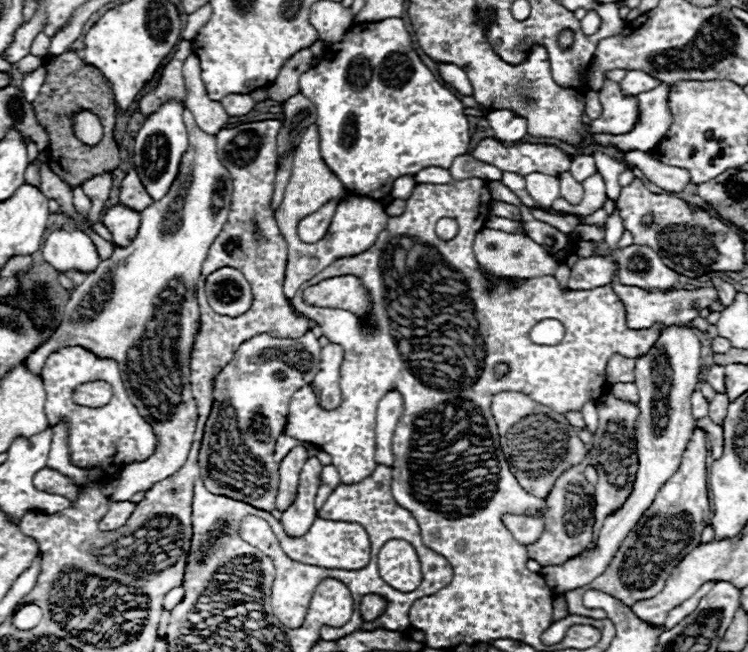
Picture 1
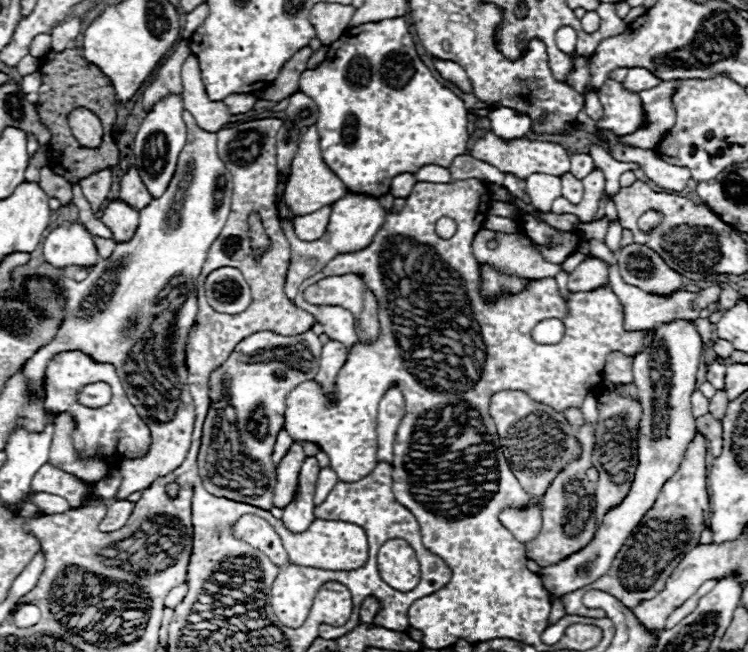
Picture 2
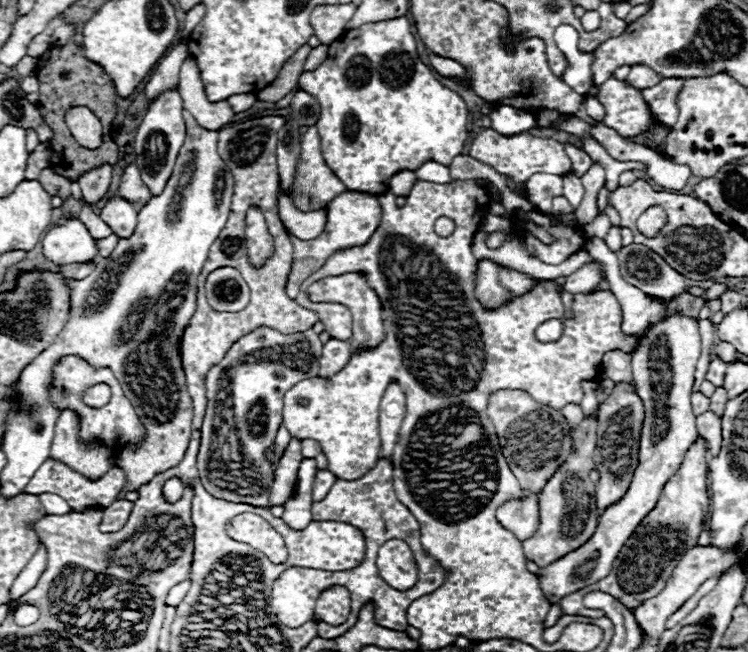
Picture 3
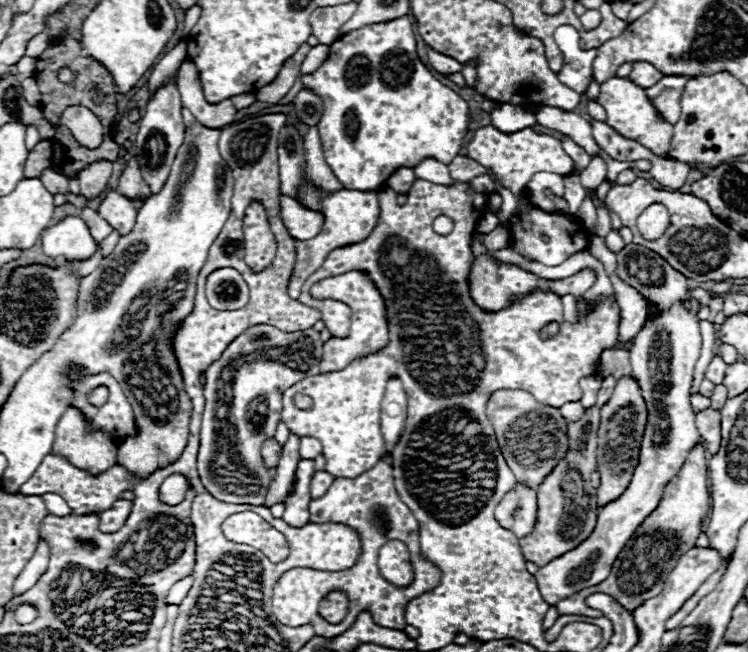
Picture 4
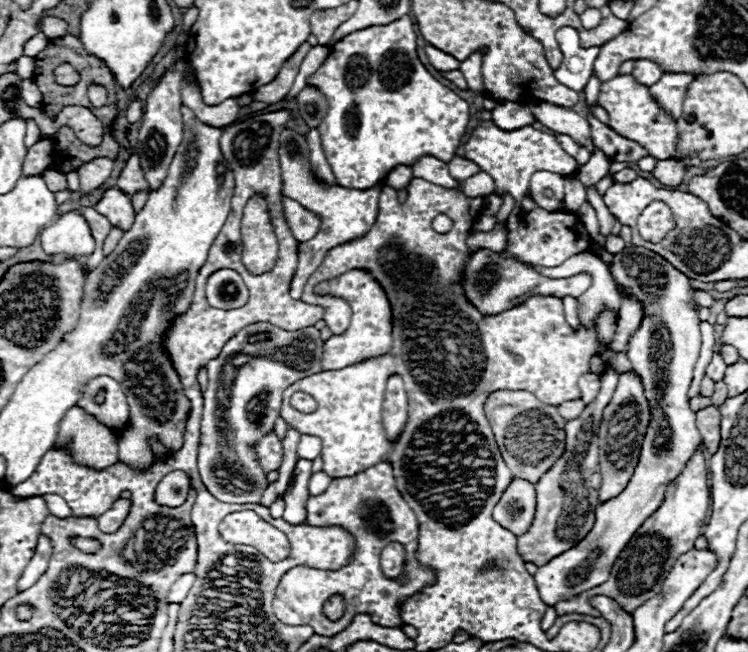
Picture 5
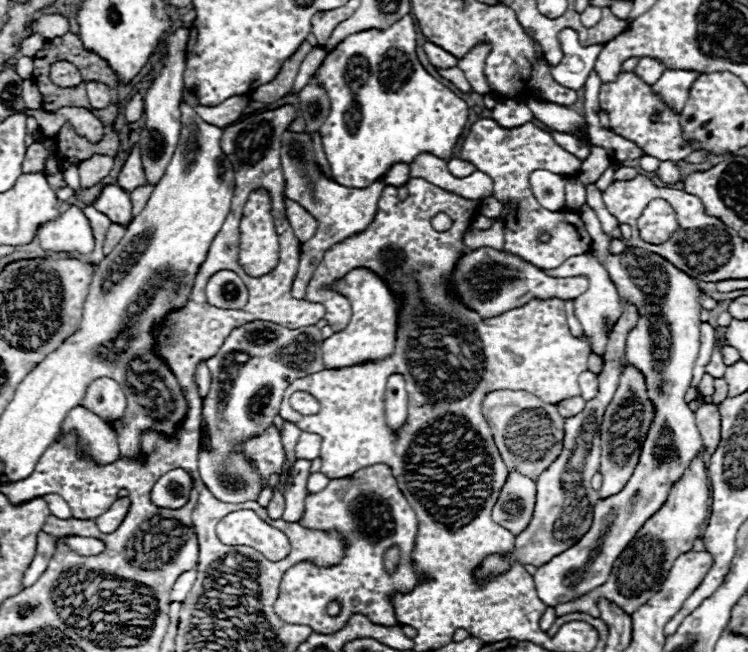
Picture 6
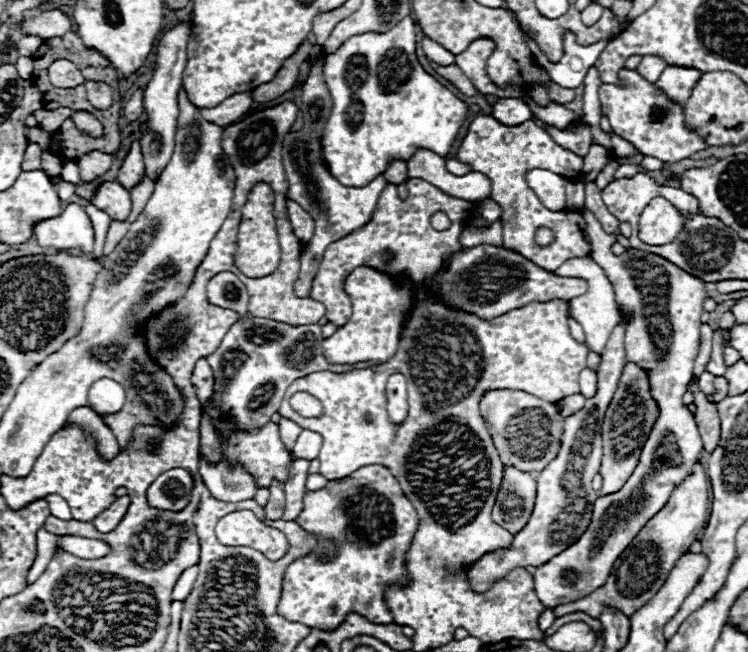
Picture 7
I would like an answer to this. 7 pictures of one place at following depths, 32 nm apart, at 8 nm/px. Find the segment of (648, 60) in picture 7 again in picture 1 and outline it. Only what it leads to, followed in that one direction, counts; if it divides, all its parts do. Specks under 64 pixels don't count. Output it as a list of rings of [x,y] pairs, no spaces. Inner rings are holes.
[[[626,72],[624,80],[618,82],[622,92],[624,94],[630,94],[630,96],[638,96],[642,92],[648,92],[650,88],[656,88],[658,86],[658,80],[654,80],[652,76],[646,76],[644,72]]]

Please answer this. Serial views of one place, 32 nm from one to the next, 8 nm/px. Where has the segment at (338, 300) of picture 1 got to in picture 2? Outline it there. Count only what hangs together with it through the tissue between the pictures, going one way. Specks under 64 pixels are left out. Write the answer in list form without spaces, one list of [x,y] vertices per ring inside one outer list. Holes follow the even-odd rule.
[[[344,274],[324,278],[304,290],[304,298],[310,304],[320,306],[342,306],[356,316],[358,334],[362,340],[376,340],[380,334],[380,324],[376,320],[376,300],[366,288],[360,276]]]

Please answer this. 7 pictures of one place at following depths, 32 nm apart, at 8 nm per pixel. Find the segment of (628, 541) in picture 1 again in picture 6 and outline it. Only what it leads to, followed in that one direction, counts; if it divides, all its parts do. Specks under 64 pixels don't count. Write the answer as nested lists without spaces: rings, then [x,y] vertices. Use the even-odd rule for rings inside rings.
[[[698,454],[690,462],[690,468],[684,472],[684,476],[678,482],[674,482],[674,486],[670,488],[668,498],[662,504],[662,508],[650,520],[646,520],[646,524],[638,530],[634,540],[618,556],[618,560],[614,562],[614,568],[610,572],[608,582],[586,592],[584,596],[580,596],[576,600],[558,604],[554,608],[556,616],[564,616],[564,614],[572,614],[572,612],[584,612],[584,614],[598,618],[600,616],[598,606],[596,606],[598,598],[608,598],[610,602],[618,604],[626,614],[632,614],[634,610],[638,610],[642,604],[646,604],[660,590],[662,582],[668,576],[668,570],[674,564],[674,560],[680,554],[692,550],[692,544],[700,536],[700,528],[704,526],[708,514],[710,514],[708,476],[706,476],[704,458],[702,458],[702,454]]]

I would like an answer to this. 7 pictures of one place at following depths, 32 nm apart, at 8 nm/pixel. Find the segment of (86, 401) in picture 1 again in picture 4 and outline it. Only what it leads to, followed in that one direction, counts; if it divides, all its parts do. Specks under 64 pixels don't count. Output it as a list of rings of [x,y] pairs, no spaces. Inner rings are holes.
[[[100,386],[88,394],[88,402],[94,406],[102,406],[108,398],[108,389],[105,386]]]

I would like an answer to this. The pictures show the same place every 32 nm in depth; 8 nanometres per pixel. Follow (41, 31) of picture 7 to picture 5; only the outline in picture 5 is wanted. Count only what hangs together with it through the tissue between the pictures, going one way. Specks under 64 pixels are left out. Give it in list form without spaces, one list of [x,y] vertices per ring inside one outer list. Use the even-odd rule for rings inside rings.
[[[46,16],[42,18],[42,32],[48,36],[48,38],[58,38],[62,34],[66,34],[66,22],[62,22],[60,18],[52,18],[52,16]]]

